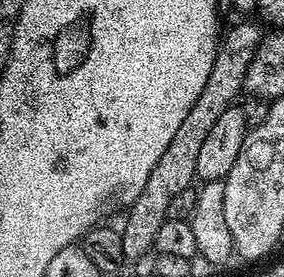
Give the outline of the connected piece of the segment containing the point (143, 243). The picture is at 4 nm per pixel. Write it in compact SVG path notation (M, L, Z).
M244 18L241 24L236 24L228 33L223 33L222 43L219 45L216 61L210 70L210 78L202 90L202 94L194 102L190 114L182 122L178 134L166 146L162 158L154 166L154 170L148 175L148 180L139 189L140 197L132 204L128 212L128 221L124 224L124 232L119 233L124 251L125 261L140 260L149 251L153 251L158 230L169 219L170 206L177 203L180 195L191 186L192 180L197 179L196 167L198 166L198 150L202 150L202 142L214 122L227 110L237 103L236 95L241 95L244 87L244 78L250 62L256 56L257 48L261 47L260 28L251 24L251 19Z

